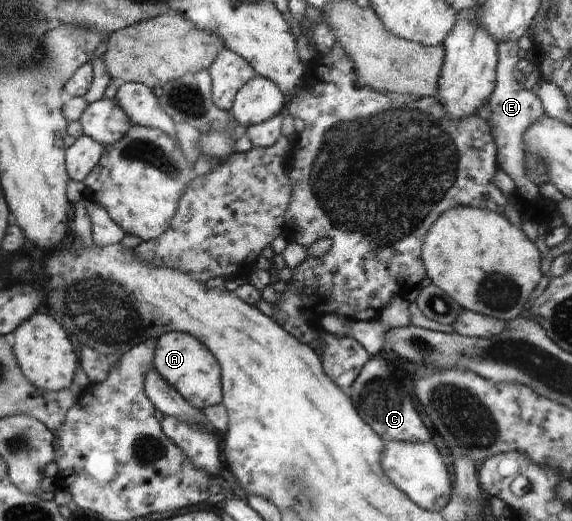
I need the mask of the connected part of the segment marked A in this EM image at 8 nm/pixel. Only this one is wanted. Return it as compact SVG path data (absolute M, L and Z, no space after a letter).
M169 332L156 340L154 370L194 408L206 409L222 402L220 367L209 350L189 334Z

